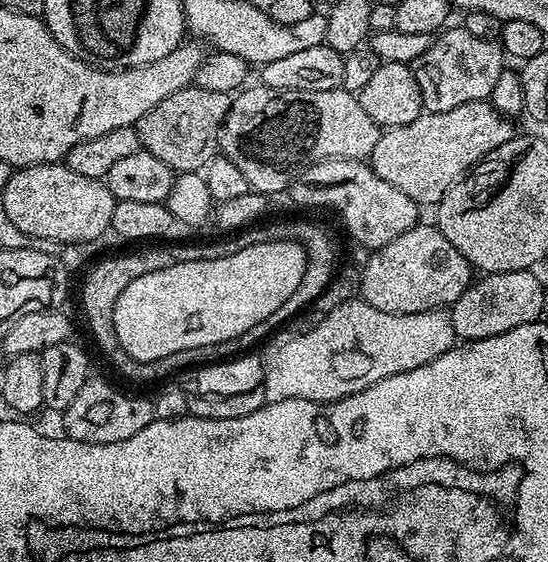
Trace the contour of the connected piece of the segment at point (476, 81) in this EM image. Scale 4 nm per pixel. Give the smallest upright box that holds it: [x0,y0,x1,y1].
[412,26,504,112]

